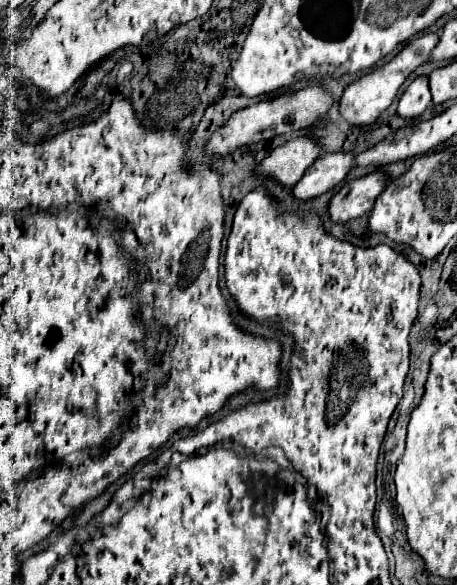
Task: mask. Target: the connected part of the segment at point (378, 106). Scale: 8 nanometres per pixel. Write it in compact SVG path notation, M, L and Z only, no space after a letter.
M428 32L424 36L418 36L412 42L408 42L388 64L384 64L382 68L378 68L366 76L358 78L356 82L352 82L340 100L342 116L352 124L360 124L360 126L372 124L392 104L392 100L398 94L398 88L404 84L404 80L410 76L410 72L414 72L420 64L424 64L430 58L430 52L434 50L438 40L440 40L438 32Z

